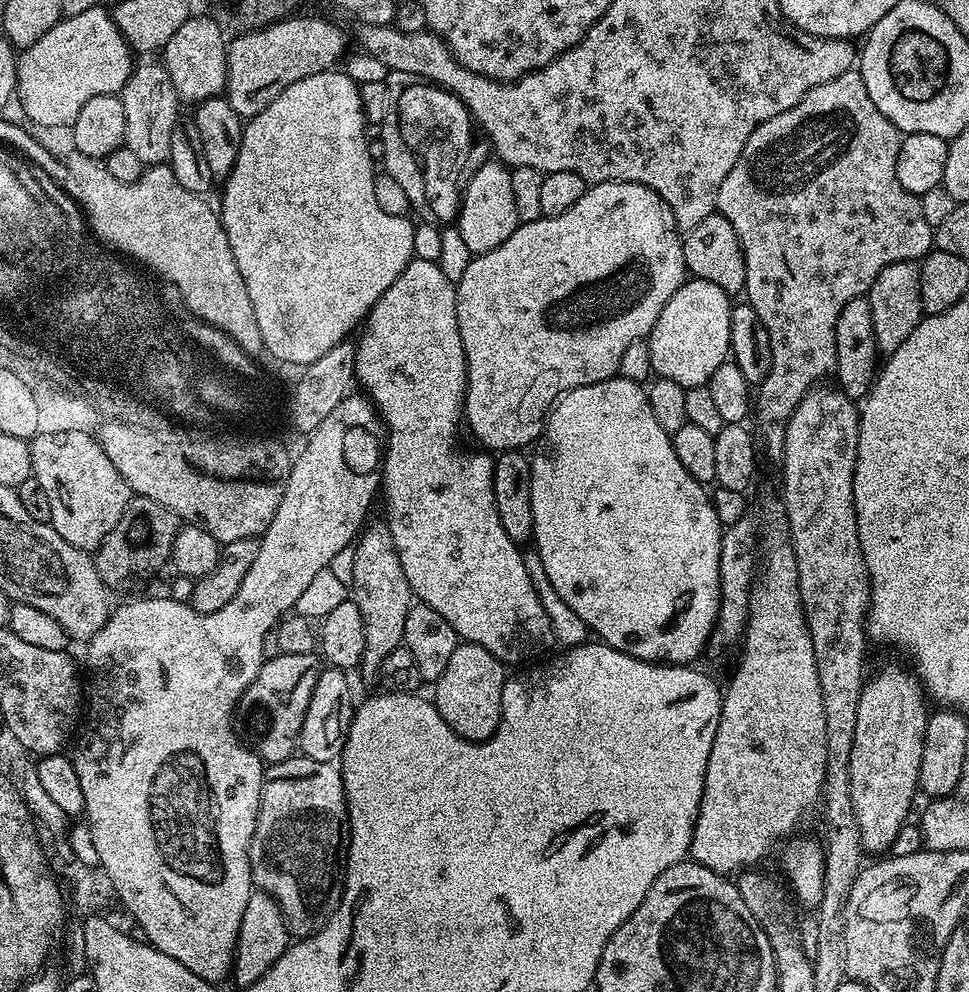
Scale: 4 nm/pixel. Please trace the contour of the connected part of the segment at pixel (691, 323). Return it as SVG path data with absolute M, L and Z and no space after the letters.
M685 279L684 284L666 302L652 333L646 337L653 373L661 380L678 382L684 389L705 386L710 374L730 356L730 314L733 301L714 282Z

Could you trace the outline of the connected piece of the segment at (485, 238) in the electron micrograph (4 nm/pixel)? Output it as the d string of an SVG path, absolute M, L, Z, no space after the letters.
M503 163L484 164L472 177L467 180L462 188L460 197L460 213L458 217L458 227L462 234L462 239L466 241L466 246L470 246L473 254L489 252L510 234L520 224L518 210L514 210L514 186L510 186L511 171Z

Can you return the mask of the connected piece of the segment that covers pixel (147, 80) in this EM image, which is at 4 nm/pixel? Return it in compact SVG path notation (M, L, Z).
M137 63L118 95L122 102L122 110L126 110L126 134L124 135L126 147L134 150L134 155L145 166L168 164L170 134L174 134L174 126L181 115L182 104L170 82L170 74L165 70L163 63Z

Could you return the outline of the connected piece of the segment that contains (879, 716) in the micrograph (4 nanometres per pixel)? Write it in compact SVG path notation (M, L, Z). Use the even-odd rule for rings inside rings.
M907 667L900 674L877 671L860 691L854 746L850 746L850 798L854 798L865 853L884 854L891 849L909 819L912 799L918 796L918 766L922 766L922 742L930 715L924 700L921 681Z

